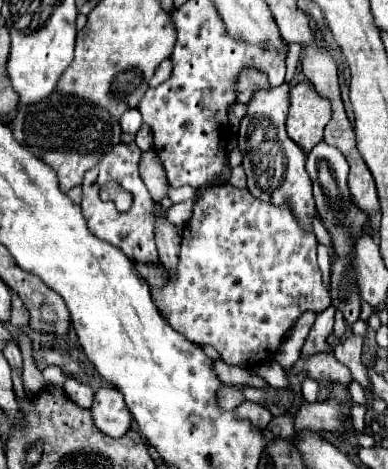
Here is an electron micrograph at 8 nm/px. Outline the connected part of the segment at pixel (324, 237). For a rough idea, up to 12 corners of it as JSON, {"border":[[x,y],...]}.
{"border":[[317,217],[313,232],[333,260],[333,244],[325,224]]}

